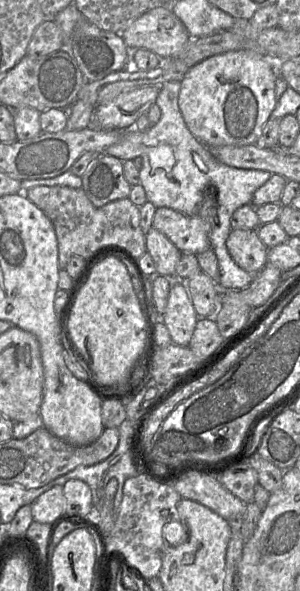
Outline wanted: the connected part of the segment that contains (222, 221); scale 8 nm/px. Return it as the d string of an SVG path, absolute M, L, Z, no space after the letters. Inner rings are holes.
M179 81L162 84L155 101L161 110L158 123L145 132L134 130L133 125L121 129L121 139L105 149L104 153L121 161L141 157L140 185L148 202L156 208L167 207L187 216L199 216L209 223L211 248L217 257L220 272L218 288L222 291L241 290L250 285L255 274L240 268L227 250L226 240L232 230L230 220L239 207L251 204L255 191L269 180L272 173L235 168L218 161L187 128L178 106L180 88Z

